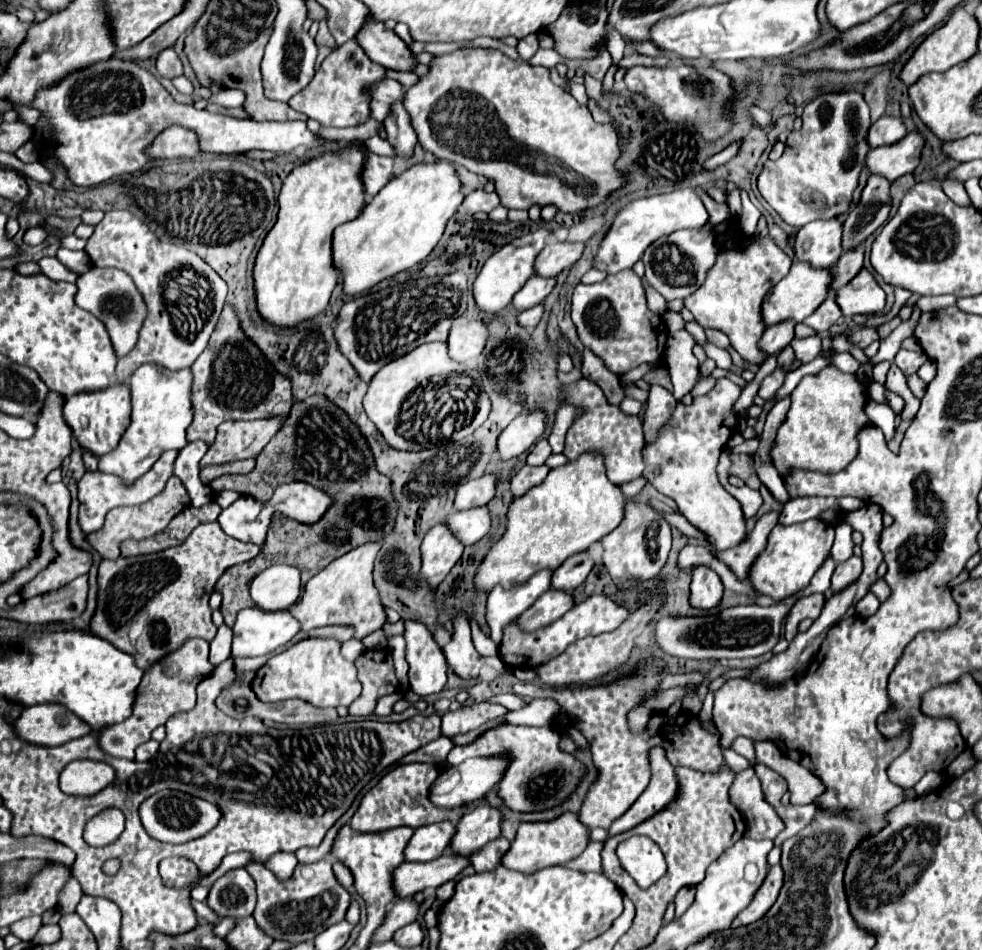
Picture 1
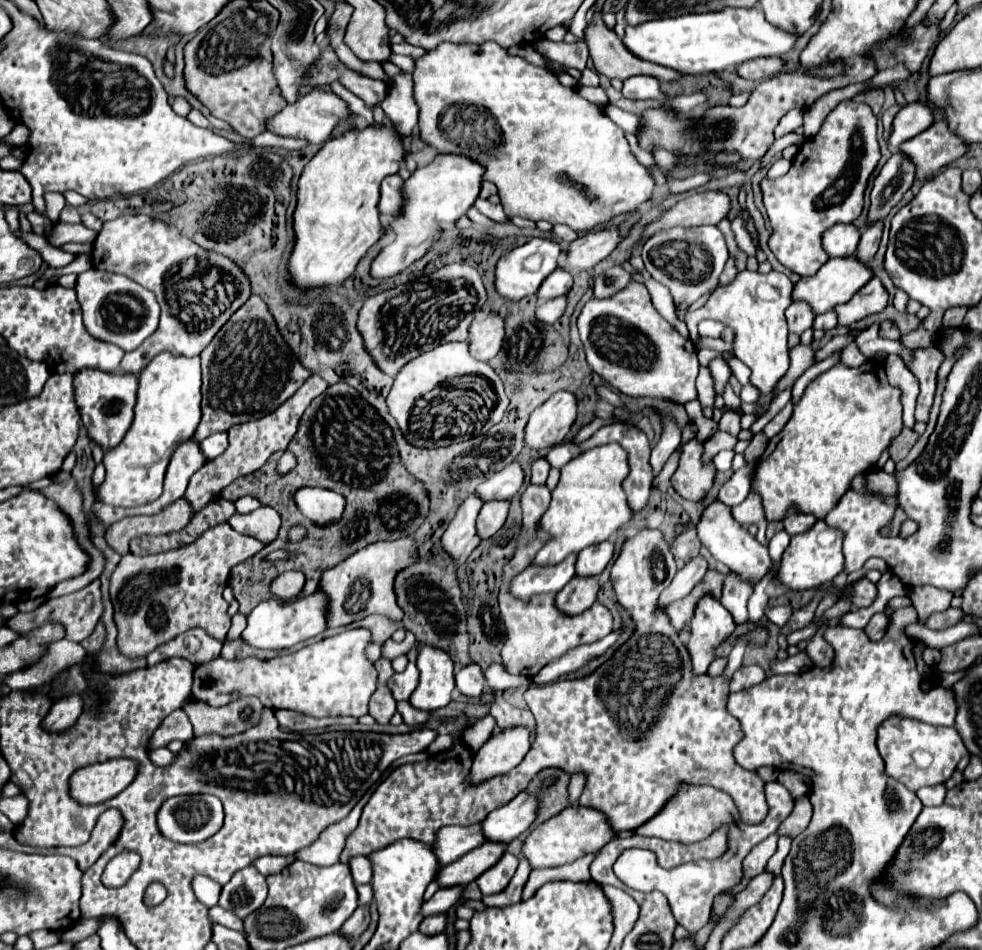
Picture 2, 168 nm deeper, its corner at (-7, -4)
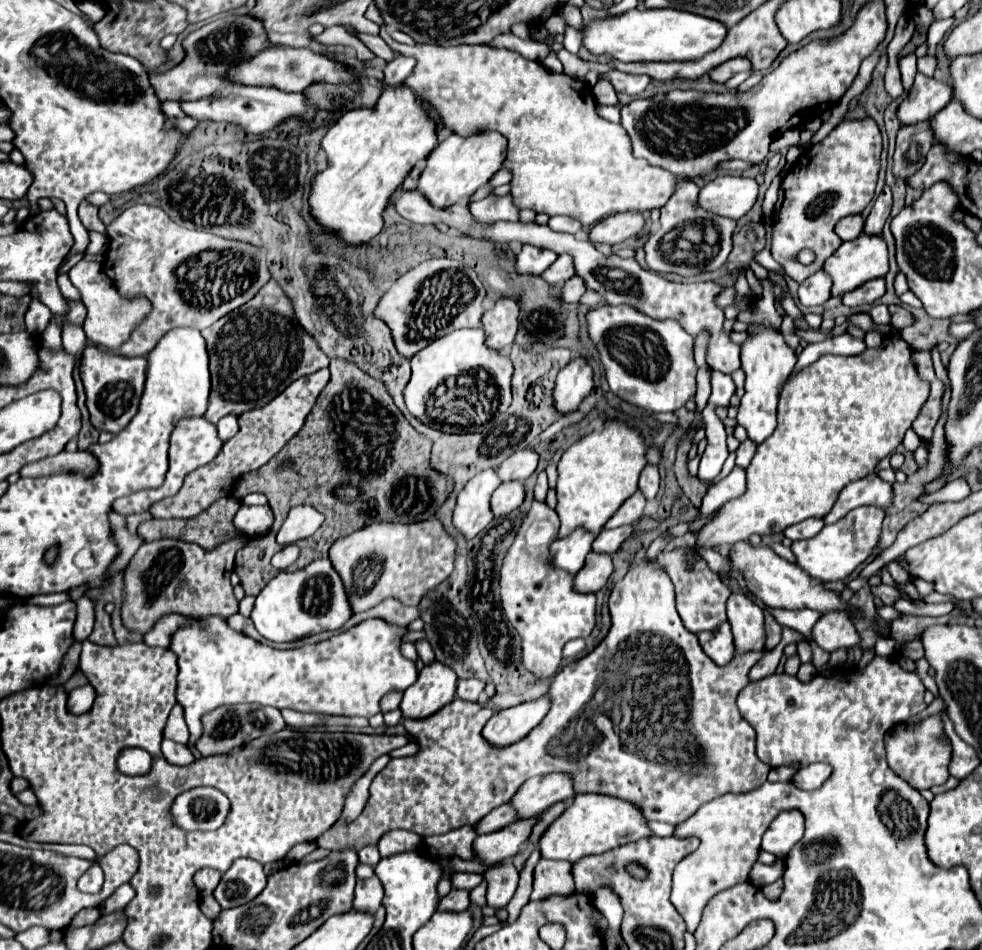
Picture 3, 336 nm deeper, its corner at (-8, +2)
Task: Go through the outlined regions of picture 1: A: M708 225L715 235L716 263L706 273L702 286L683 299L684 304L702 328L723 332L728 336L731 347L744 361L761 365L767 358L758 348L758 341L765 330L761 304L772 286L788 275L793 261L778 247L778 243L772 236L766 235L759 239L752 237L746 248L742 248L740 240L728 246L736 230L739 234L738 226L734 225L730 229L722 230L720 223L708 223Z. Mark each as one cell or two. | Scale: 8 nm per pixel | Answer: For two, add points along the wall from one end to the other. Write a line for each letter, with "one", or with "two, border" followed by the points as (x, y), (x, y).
A: one

